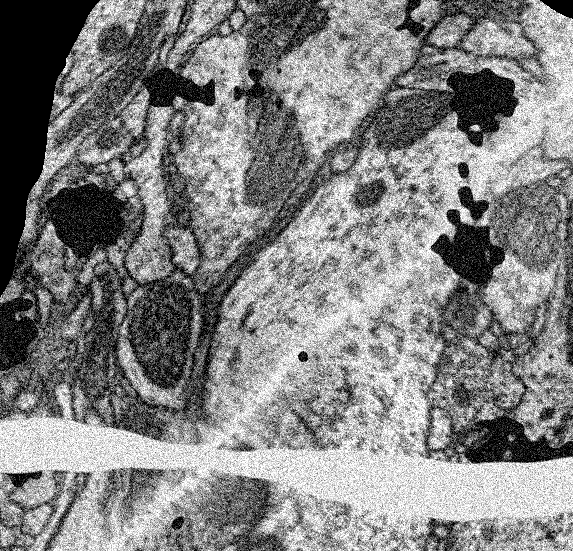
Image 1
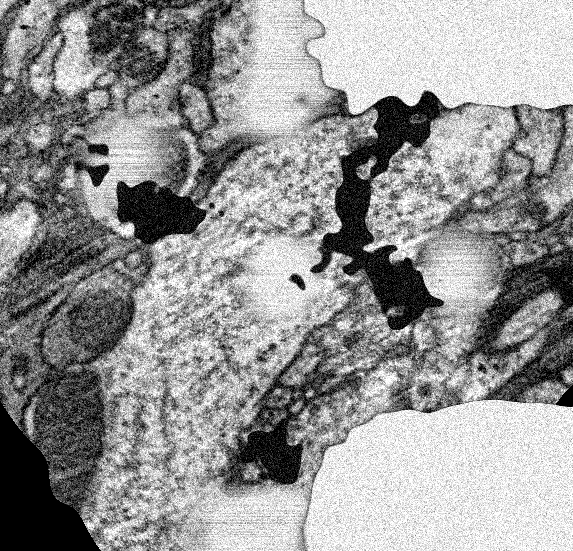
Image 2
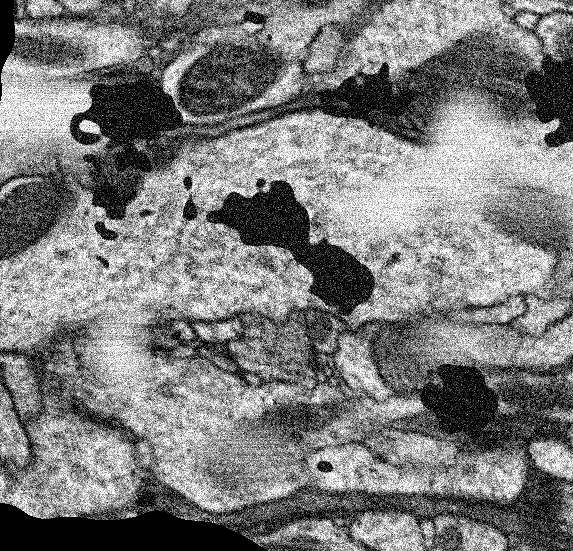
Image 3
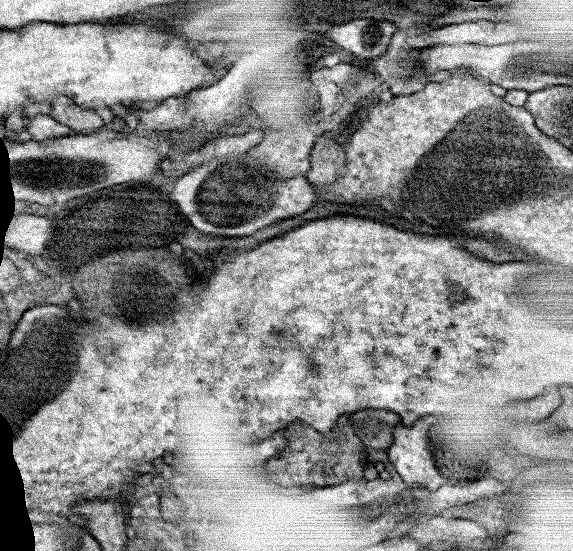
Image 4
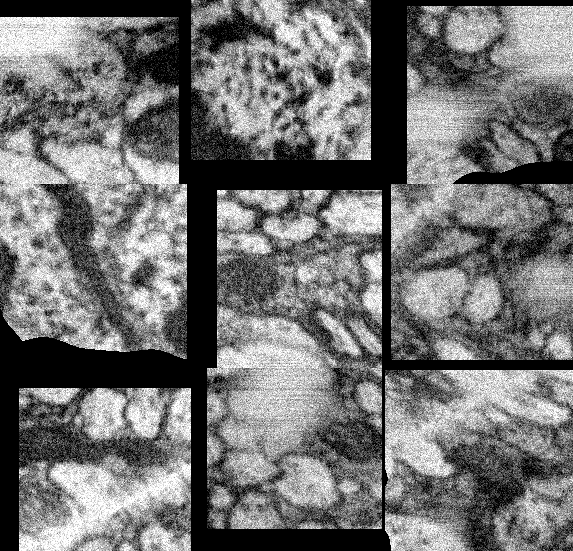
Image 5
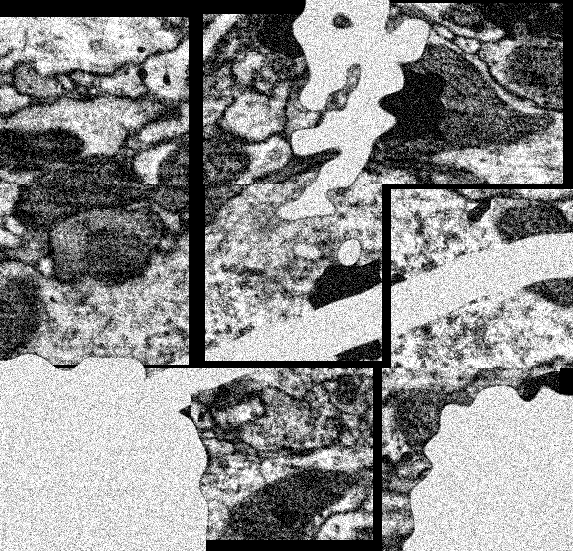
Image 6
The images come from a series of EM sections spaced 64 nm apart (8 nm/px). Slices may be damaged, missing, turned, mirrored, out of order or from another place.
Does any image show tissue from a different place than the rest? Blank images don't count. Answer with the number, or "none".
5

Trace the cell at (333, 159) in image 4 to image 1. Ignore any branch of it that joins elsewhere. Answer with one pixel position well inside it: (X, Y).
(185, 253)

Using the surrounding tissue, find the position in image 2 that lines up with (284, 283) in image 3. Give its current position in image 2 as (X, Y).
(329, 278)

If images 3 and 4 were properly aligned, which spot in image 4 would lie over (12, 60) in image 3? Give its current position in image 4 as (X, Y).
(20, 185)

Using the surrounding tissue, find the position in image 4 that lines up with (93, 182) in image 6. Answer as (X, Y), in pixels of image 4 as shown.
(127, 206)

